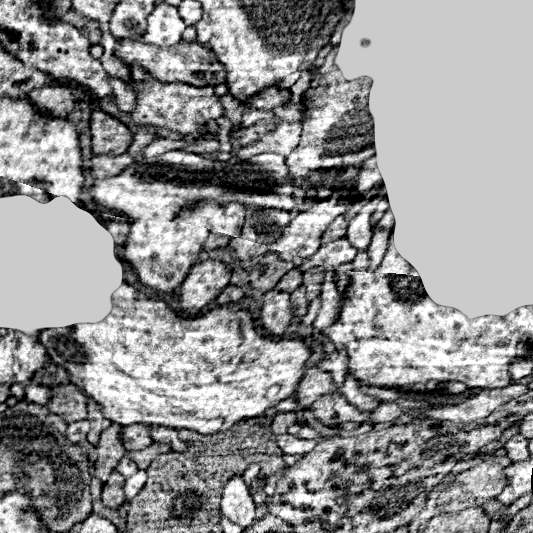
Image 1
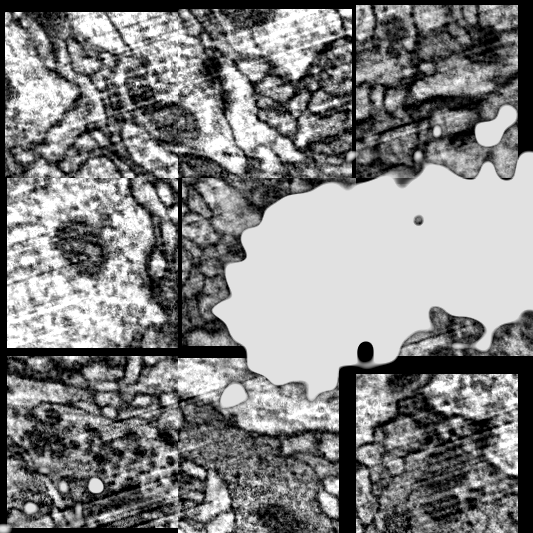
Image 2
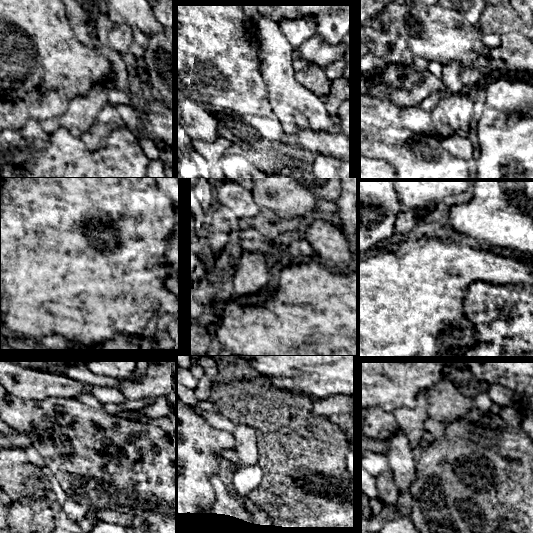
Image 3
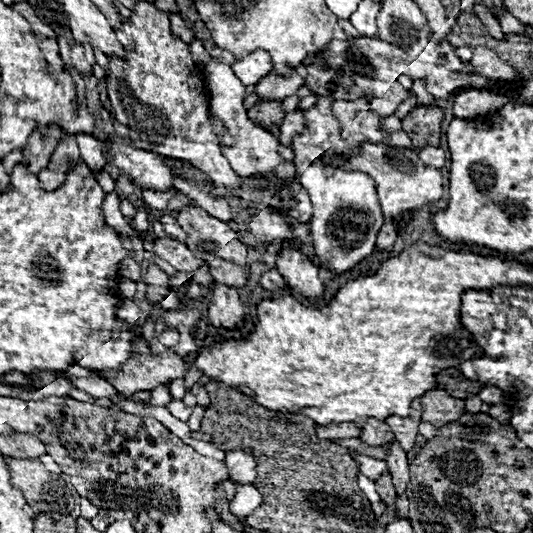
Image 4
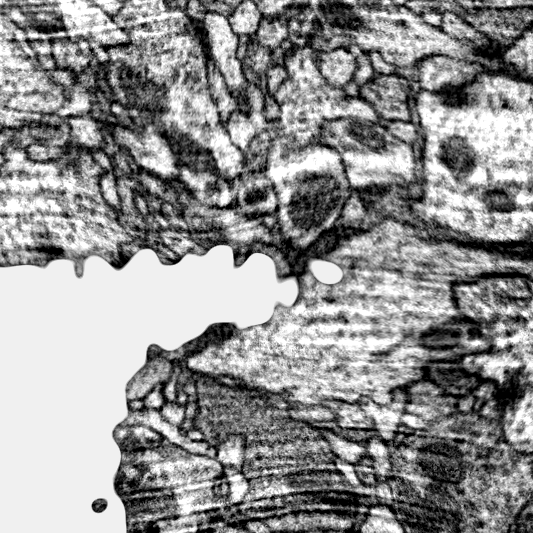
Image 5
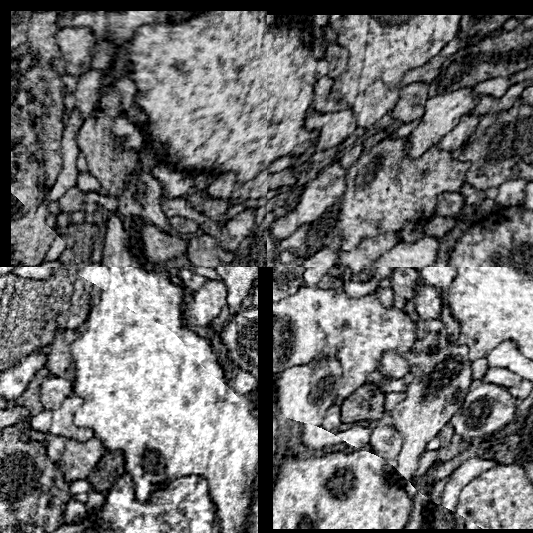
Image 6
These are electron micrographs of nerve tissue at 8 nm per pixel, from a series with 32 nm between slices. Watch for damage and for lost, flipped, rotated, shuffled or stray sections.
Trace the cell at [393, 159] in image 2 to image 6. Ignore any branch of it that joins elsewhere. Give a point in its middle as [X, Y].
[365, 403]

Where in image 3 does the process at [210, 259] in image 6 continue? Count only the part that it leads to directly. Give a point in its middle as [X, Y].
[250, 240]

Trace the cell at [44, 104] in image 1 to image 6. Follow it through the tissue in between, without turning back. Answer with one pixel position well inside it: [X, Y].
[386, 442]

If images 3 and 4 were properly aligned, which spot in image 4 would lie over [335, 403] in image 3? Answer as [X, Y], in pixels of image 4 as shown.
[339, 429]

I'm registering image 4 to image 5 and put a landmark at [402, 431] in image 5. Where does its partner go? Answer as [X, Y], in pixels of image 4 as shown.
[420, 442]

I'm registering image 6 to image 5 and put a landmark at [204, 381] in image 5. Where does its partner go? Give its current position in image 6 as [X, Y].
[98, 231]

